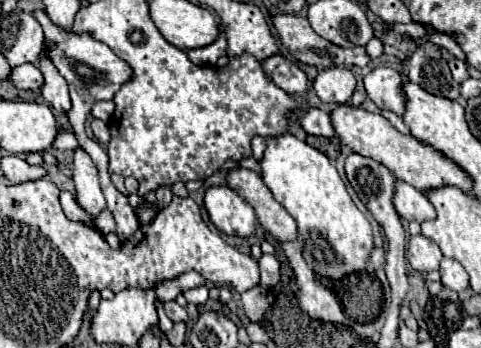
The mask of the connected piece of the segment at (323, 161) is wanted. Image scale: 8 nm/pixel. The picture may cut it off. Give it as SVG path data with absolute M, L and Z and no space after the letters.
M282 134L266 140L260 166L264 184L298 222L298 242L302 244L308 266L332 280L340 280L352 272L364 272L366 260L374 250L370 222L352 202L346 184L330 160L296 136Z

